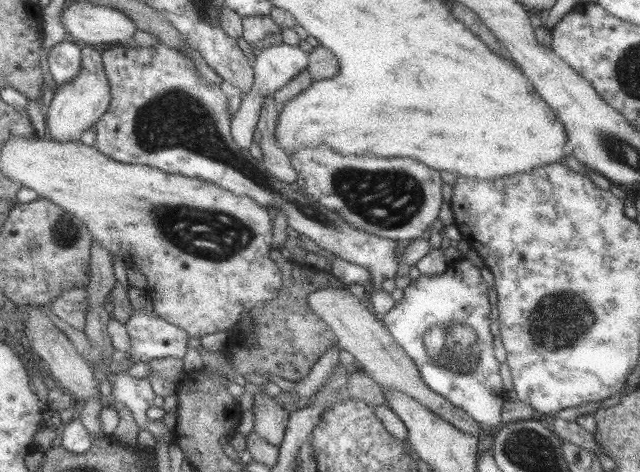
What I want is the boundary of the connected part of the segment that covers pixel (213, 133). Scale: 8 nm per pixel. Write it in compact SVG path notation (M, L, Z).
M156 38L153 46L121 44L105 49L100 56L105 78L109 82L111 101L99 121L94 123L96 129L94 148L97 151L118 163L147 165L165 173L197 178L218 185L233 194L247 196L259 206L269 208L271 211L283 210L287 225L291 229L306 235L321 249L345 261L365 267L377 285L383 279L396 276L395 271L399 265L397 262L399 257L395 253L397 240L353 228L339 214L323 207L296 186L277 181L266 172L260 161L251 157L248 149L241 149L235 144L230 134L232 115L229 113L225 94L217 85L203 81L203 77L197 73L197 69L186 54L163 45Z

